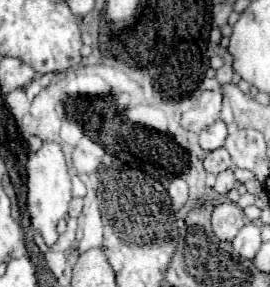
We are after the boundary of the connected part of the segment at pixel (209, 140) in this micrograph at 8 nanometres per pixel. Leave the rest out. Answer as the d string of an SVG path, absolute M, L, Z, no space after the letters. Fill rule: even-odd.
M215 122L199 134L199 144L203 150L211 152L211 150L221 148L225 138L227 138L227 126L223 122Z

